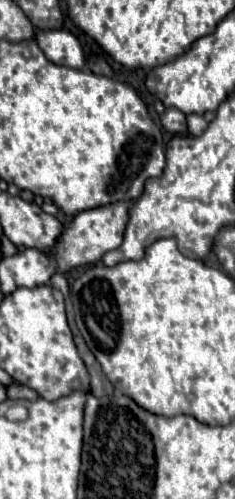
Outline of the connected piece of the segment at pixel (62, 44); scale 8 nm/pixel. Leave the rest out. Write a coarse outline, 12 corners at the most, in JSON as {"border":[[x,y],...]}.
{"border":[[39,31],[35,41],[47,59],[81,69],[83,49],[69,31]]}

